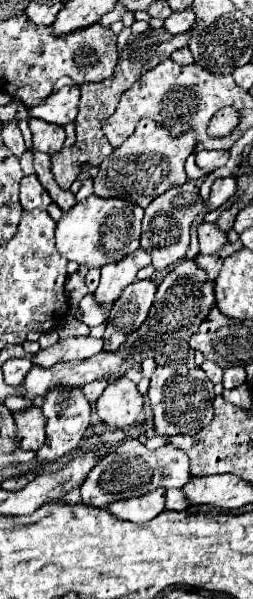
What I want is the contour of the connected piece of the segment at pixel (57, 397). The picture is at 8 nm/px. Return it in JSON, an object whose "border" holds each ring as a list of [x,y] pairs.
{"border":[[[49,389],[43,395],[43,405],[41,405],[43,417],[45,417],[45,445],[37,451],[39,461],[57,461],[65,453],[71,453],[79,441],[83,439],[83,433],[87,431],[89,423],[89,401],[83,395],[83,389]]]}

